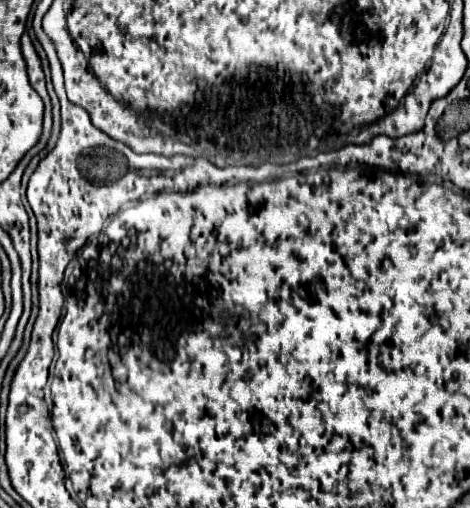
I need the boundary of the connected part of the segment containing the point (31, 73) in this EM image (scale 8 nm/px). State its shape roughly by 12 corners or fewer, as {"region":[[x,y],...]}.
{"region":[[28,33],[22,35],[22,53],[28,77],[44,103],[50,103],[42,63]]}

